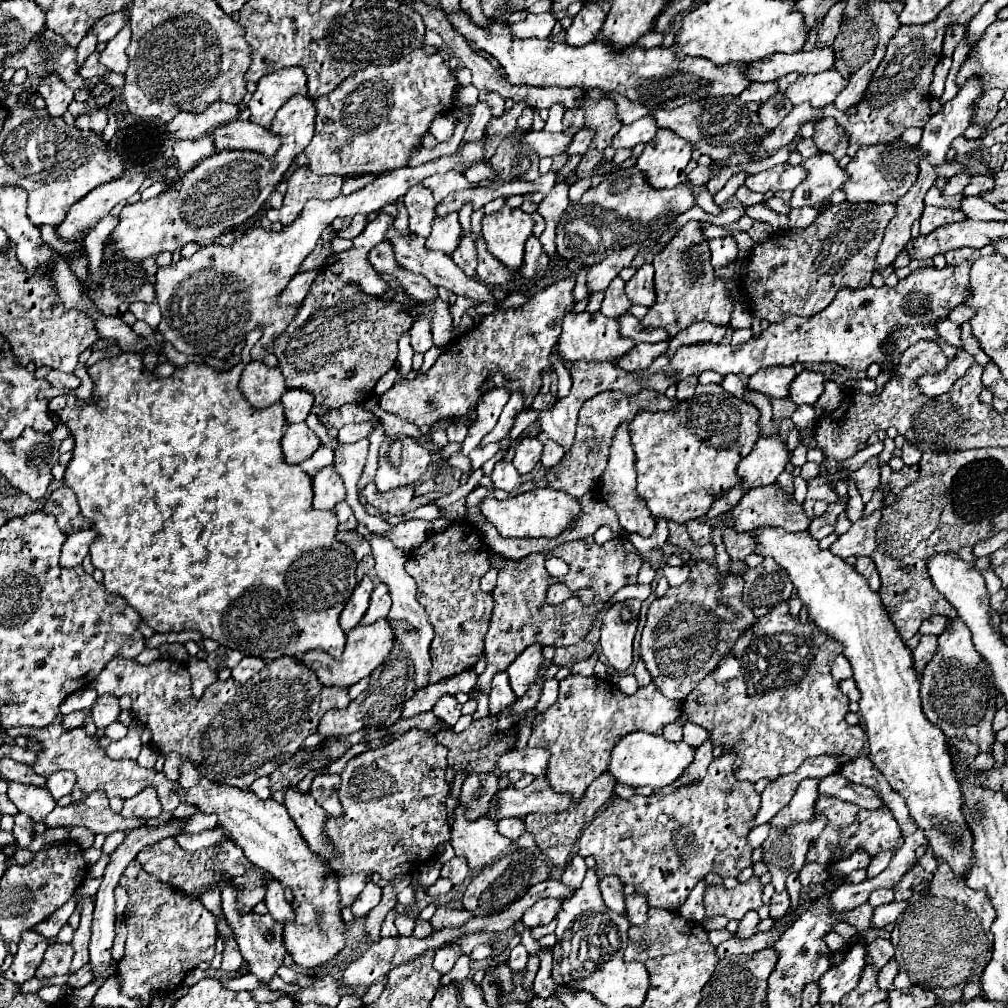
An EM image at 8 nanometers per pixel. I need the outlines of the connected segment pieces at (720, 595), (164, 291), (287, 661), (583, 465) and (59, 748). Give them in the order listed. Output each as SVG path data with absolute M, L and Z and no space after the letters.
M695 563L683 585L669 587L663 597L651 603L641 637L641 657L665 697L683 701L731 651L737 637L755 623L753 611L741 599L741 589L741 575L729 575L723 585L717 585L715 567Z
M485 139L477 141L477 145L465 145L459 153L453 153L449 157L439 157L431 163L419 165L419 167L401 167L401 169L393 169L389 173L379 175L373 183L369 183L367 187L351 193L351 195L339 195L341 193L341 183L343 179L337 175L315 175L311 169L307 167L299 167L289 183L287 183L287 193L283 199L283 207L279 209L279 223L287 229L275 233L271 229L263 229L263 227L253 227L251 231L239 235L231 245L209 245L209 247L201 247L193 257L183 257L173 265L167 267L159 267L157 271L157 303L161 307L161 323L157 325L157 329L161 331L161 335L165 337L165 341L169 341L177 351L187 353L187 355L199 355L199 357L219 357L223 359L225 355L229 355L237 343L241 343L247 333L251 329L255 329L257 325L265 325L265 333L263 337L257 341L257 345L251 349L251 359L253 361L263 361L265 355L273 353L273 343L275 339L285 333L285 329L289 327L289 323L293 321L293 317L299 311L299 305L279 305L279 295L283 293L283 289L287 287L287 283L293 279L293 275L299 271L301 263L305 261L305 257L315 249L321 231L333 223L333 219L337 217L355 217L359 213L369 215L379 211L381 207L385 207L391 201L397 201L399 197L403 197L413 185L419 185L423 179L431 177L431 175L441 175L447 173L451 169L457 169L457 165L461 161L473 161L479 163L483 161L483 153L485 153Z
M281 657L281 659L277 659L277 661L267 663L265 669L261 669L261 673L257 673L255 677L251 677L247 683L237 683L235 679L215 681L215 683L211 683L211 685L205 689L205 693L203 693L201 699L195 699L193 693L191 693L191 677L189 677L187 667L185 667L183 663L171 661L171 659L157 659L157 661L149 663L149 665L139 665L139 663L135 663L133 659L129 659L129 661L125 661L125 659L113 659L113 661L97 675L97 681L93 681L93 687L95 687L97 695L113 693L115 697L129 695L129 697L133 699L133 709L131 709L131 711L133 711L135 719L141 721L141 723L151 731L151 743L157 745L159 753L165 755L167 763L177 765L177 763L189 759L189 761L197 767L197 771L199 771L203 777L211 779L213 783L227 783L227 785L231 785L231 787L241 787L241 789L247 789L247 787L249 787L255 779L259 779L261 775L271 775L273 769L277 769L277 765L283 761L283 755L287 755L287 753L289 753L289 755L295 755L295 751L303 745L303 741L305 741L309 735L313 735L313 733L317 731L319 721L321 721L321 717L323 717L325 711L329 711L329 709L345 709L345 705L349 705L349 695L347 695L347 689L345 689L345 687L321 687L321 685L317 685L317 677L313 677L313 673L309 673L309 669L305 669L303 665L299 665L299 661L297 661L295 657Z
M643 389L637 395L627 395L621 391L605 391L593 399L589 399L581 411L579 411L579 423L577 423L577 433L575 433L575 441L571 445L571 449L563 455L563 459L553 465L551 469L545 471L545 481L547 487L551 489L561 489L573 497L583 497L587 491L591 491L595 487L595 483L599 481L605 465L607 465L607 457L609 457L609 445L611 439L615 435L617 425L621 425L621 421L631 423L631 419L635 417L635 413L639 409L645 411L669 411L677 405L677 399L667 399L665 395L659 395L653 389Z
M61 715L57 717L57 721L53 721L53 725L47 725L45 729L29 729L29 727L23 729L23 735L27 735L29 739L37 739L45 745L45 749L39 753L37 763L33 765L33 771L37 775L49 777L55 771L69 769L77 775L77 789L83 793L105 791L107 797L127 799L127 797L137 795L145 787L155 787L159 801L163 805L163 811L173 811L181 805L181 797L185 795L185 791L181 791L181 787L177 787L177 781L169 781L163 773L157 773L153 769L141 769L137 765L137 761L113 761L113 759L109 759L105 749L99 749L97 739L89 737L83 727L63 731Z

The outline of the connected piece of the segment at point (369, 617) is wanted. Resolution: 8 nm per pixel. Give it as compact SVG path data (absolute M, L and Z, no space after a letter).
M377 585L373 595L371 595L371 605L367 609L367 613L363 615L363 619L359 621L361 625L373 625L379 619L385 619L389 615L391 609L391 597L387 593L389 589L385 589L385 585Z

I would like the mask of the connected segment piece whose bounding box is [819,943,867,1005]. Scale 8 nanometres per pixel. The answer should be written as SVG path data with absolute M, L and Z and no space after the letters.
M855 943L849 953L845 955L845 961L837 967L831 967L829 973L825 973L819 981L823 993L819 997L819 1003L839 1003L841 997L849 991L853 991L861 979L863 967L865 967L865 955L867 945Z

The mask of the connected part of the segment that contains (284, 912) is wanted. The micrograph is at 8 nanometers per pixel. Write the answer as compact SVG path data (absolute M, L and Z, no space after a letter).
M265 873L265 877L267 877L267 893L265 893L263 901L269 909L269 913L275 917L275 921L281 921L281 923L293 921L293 909L283 897L283 885L277 883L269 873Z

